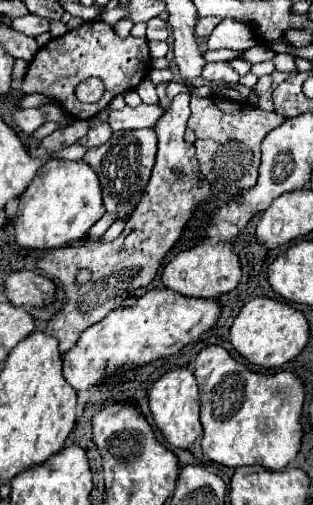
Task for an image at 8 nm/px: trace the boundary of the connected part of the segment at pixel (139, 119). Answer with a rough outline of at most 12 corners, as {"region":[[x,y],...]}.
{"region":[[139,104],[109,112],[113,132],[151,128],[163,108]]}

